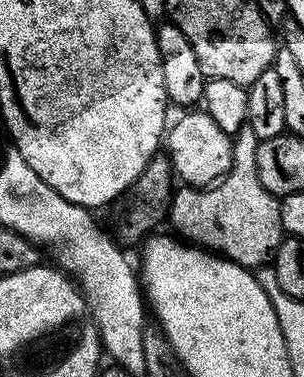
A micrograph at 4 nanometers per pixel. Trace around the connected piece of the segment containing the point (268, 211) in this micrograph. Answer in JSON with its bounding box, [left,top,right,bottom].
[168,126,284,269]

